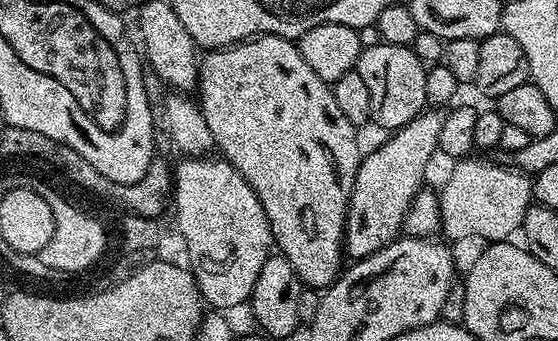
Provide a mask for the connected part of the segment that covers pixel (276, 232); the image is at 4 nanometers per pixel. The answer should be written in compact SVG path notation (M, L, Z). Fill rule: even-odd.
M267 35L255 36L251 40L233 45L232 48L206 51L199 60L196 91L201 92L201 96L199 95L201 113L203 118L207 118L207 130L211 130L211 138L216 151L229 161L230 166L249 183L251 190L259 198L259 202L267 214L267 222L273 235L276 251L285 256L287 262L291 262L302 285L309 287L310 284L311 287L318 288L318 290L328 288L343 271L341 260L343 261L343 245L345 243L345 215L349 209L351 190L355 186L355 174L359 170L363 155L363 148L357 145L358 129L351 122L347 122L347 118L343 118L339 105L333 97L332 87L326 81L321 80L319 74L315 74L315 70L311 70L311 66L307 66L307 62L303 62L300 47L292 39Z

